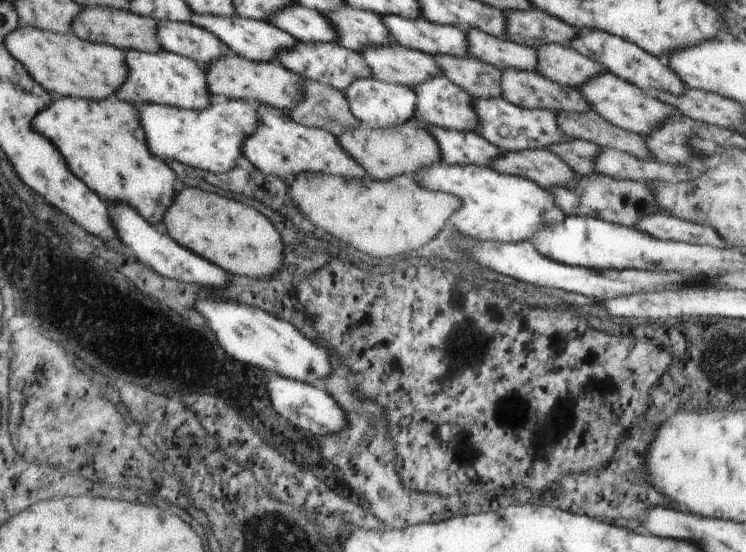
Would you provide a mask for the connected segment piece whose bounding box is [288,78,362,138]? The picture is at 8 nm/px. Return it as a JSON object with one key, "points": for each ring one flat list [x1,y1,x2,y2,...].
{"points":[[306,78,303,80,303,98,288,114,299,124,325,129,336,138,347,129,362,125,349,110,344,92]]}

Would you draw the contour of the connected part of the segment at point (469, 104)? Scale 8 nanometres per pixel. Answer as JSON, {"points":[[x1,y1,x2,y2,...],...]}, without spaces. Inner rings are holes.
{"points":[[437,75,413,88,417,96,417,107,414,119,422,124,433,125,444,129,474,131,477,127,477,114,473,110,473,100,464,89,453,84,448,77]]}

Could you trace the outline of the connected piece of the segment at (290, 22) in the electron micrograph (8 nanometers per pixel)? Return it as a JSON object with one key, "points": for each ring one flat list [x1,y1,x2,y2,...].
{"points":[[292,3,269,16,269,23,288,32,296,41,336,41,336,32,324,14]]}

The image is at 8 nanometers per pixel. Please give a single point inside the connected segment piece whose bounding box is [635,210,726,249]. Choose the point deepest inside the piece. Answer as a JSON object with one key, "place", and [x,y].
{"place":[659,224]}

